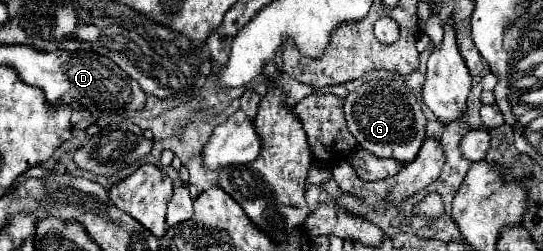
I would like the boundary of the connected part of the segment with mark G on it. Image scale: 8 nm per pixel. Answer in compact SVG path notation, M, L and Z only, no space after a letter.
M369 73L363 85L349 91L349 95L345 97L343 111L347 127L357 139L357 143L377 157L391 157L401 163L411 163L427 137L427 119L421 101L409 89L409 79L401 73Z

